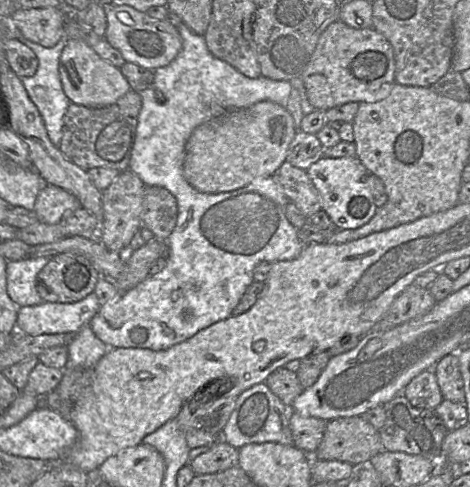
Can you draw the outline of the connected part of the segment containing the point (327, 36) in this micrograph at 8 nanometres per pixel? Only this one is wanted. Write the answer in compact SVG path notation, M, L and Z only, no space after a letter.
M337 20L320 34L300 76L314 109L326 111L347 102L376 102L395 83L394 51L386 37L373 27L355 29Z

